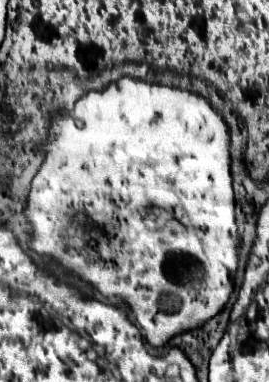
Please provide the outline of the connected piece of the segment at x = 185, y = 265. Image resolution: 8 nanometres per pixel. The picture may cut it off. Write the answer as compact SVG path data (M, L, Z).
M122 77L118 83L110 83L100 93L90 91L88 95L76 101L72 113L60 113L54 117L50 137L46 139L46 143L40 145L40 149L44 149L48 155L40 173L32 181L32 191L26 203L26 217L34 229L32 249L36 251L38 241L52 241L54 251L50 251L50 255L54 255L56 259L72 259L74 275L78 275L84 281L90 281L106 297L118 295L126 299L148 343L154 347L164 345L168 339L172 339L174 335L186 329L204 325L210 317L214 317L226 305L232 293L230 271L234 271L238 263L240 239L238 239L238 231L234 223L234 191L232 191L232 179L230 179L228 147L230 147L230 137L228 137L226 123L210 107L210 103L196 93L172 89L164 85L150 85L146 81L134 81L130 77Z

